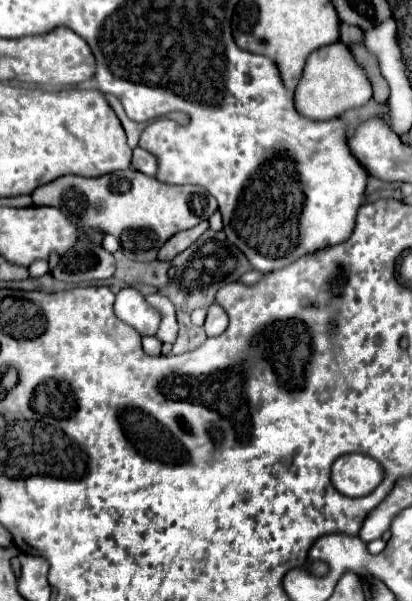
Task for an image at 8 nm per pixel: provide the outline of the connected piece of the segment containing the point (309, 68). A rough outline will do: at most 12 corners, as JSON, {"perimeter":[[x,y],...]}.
{"perimeter":[[337,40],[307,58],[295,110],[333,120],[371,100],[371,84]]}

